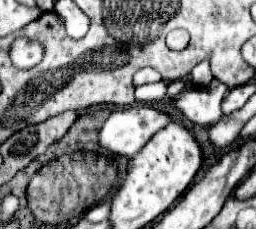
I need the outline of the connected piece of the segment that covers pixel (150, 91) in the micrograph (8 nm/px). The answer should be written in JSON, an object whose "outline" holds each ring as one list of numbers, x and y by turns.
{"outline":[[163,80,155,83,135,86,135,98,141,102,159,101,166,97,167,83]]}

